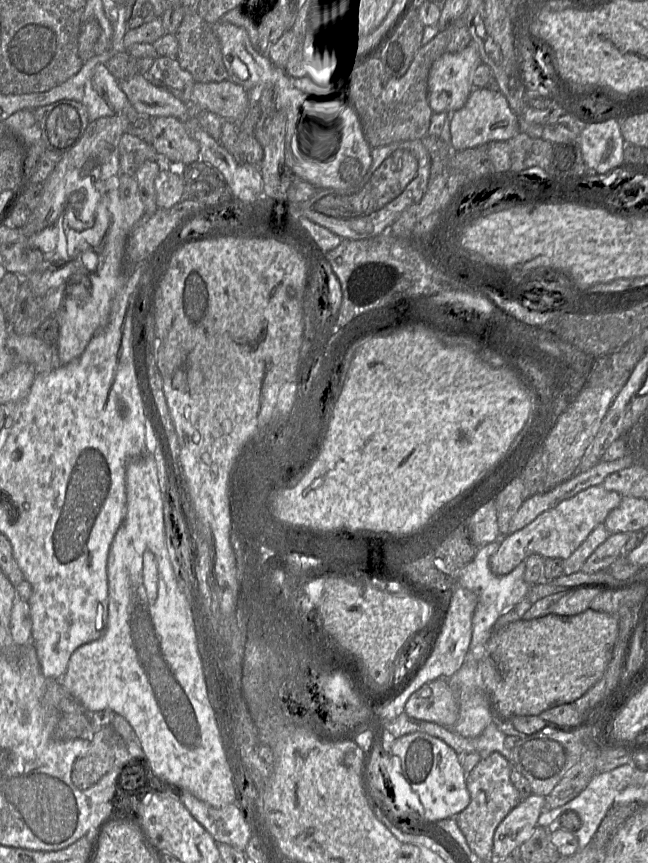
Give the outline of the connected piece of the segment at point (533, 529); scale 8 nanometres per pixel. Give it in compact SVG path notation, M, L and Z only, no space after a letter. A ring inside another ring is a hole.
M595 485L560 502L538 515L524 528L501 536L499 549L489 559L491 572L496 576L505 575L531 554L566 560L598 524L604 523L609 512L616 508L621 500L622 496L619 493L608 491L602 485Z

